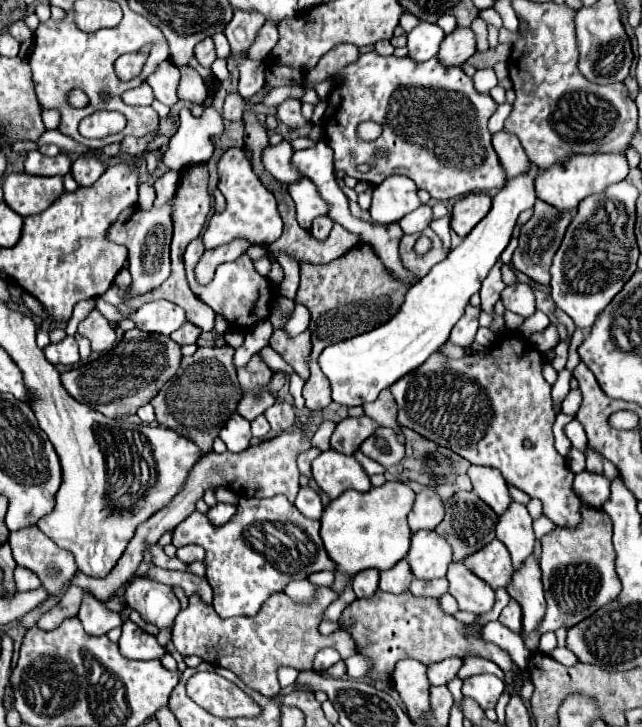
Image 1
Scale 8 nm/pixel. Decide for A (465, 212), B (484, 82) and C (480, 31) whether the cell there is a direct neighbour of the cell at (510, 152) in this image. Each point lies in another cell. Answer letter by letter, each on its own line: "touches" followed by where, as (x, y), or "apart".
A: apart
B: apart
C: apart

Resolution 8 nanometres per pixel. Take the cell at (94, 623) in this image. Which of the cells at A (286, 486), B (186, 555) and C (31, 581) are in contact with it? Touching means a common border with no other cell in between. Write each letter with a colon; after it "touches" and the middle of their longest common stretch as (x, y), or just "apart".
A: touches (94, 596)
B: apart
C: apart

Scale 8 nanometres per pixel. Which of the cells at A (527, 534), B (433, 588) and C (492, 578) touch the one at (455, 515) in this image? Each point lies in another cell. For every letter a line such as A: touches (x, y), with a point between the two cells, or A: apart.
A: touches (495, 526)
B: apart
C: touches (478, 550)

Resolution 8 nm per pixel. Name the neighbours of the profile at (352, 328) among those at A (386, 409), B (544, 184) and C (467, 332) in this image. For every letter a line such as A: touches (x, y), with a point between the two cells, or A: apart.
A: apart
B: apart
C: apart

